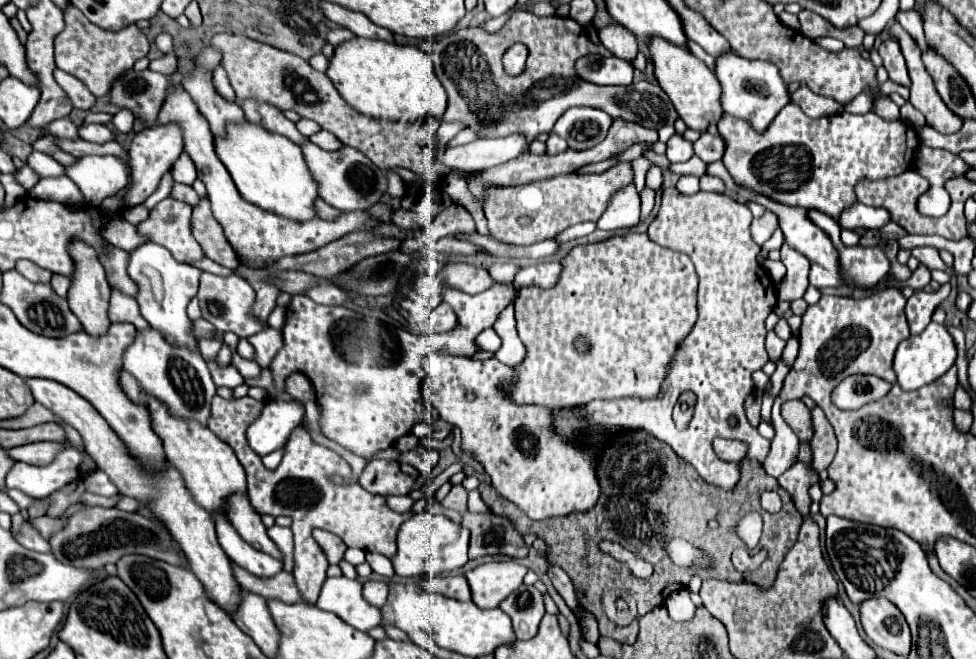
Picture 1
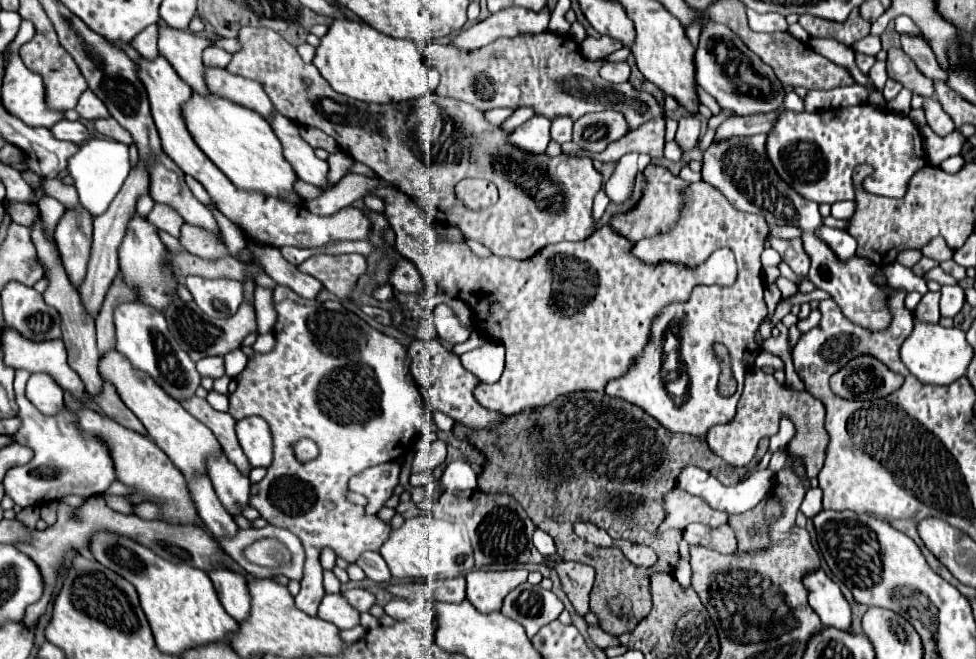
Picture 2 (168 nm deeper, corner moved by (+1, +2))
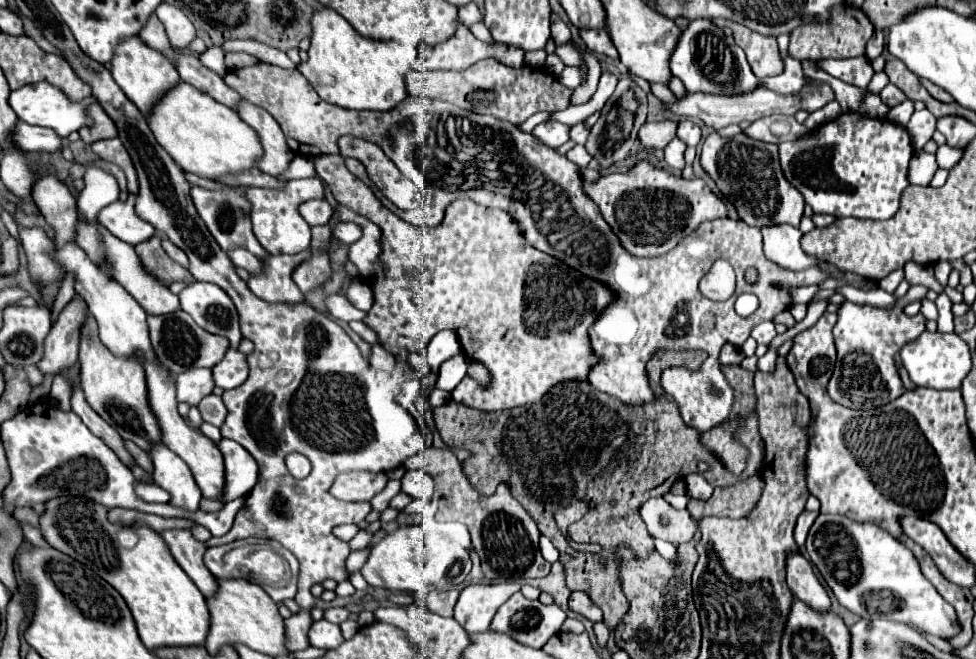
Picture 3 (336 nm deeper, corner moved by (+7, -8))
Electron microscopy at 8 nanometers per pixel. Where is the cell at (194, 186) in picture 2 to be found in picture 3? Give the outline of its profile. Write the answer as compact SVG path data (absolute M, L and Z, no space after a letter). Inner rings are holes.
M191 186L191 198L193 204L197 206L199 216L207 224L209 232L221 246L221 250L231 258L231 262L239 268L245 268L247 272L261 272L265 264L267 250L259 246L253 230L251 230L251 202L245 196L245 188L215 188L207 190L201 186Z

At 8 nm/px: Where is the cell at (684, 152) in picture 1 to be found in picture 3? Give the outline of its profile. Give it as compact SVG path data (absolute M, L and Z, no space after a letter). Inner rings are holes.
M681 120L679 122L679 130L677 136L687 144L687 146L697 146L697 142L701 140L701 128L691 122L691 120Z

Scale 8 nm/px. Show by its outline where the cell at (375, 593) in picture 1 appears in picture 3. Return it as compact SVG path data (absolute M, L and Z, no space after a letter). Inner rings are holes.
M327 608L323 618L327 618L333 624L341 624L341 622L345 622L349 618L349 610L347 608Z

